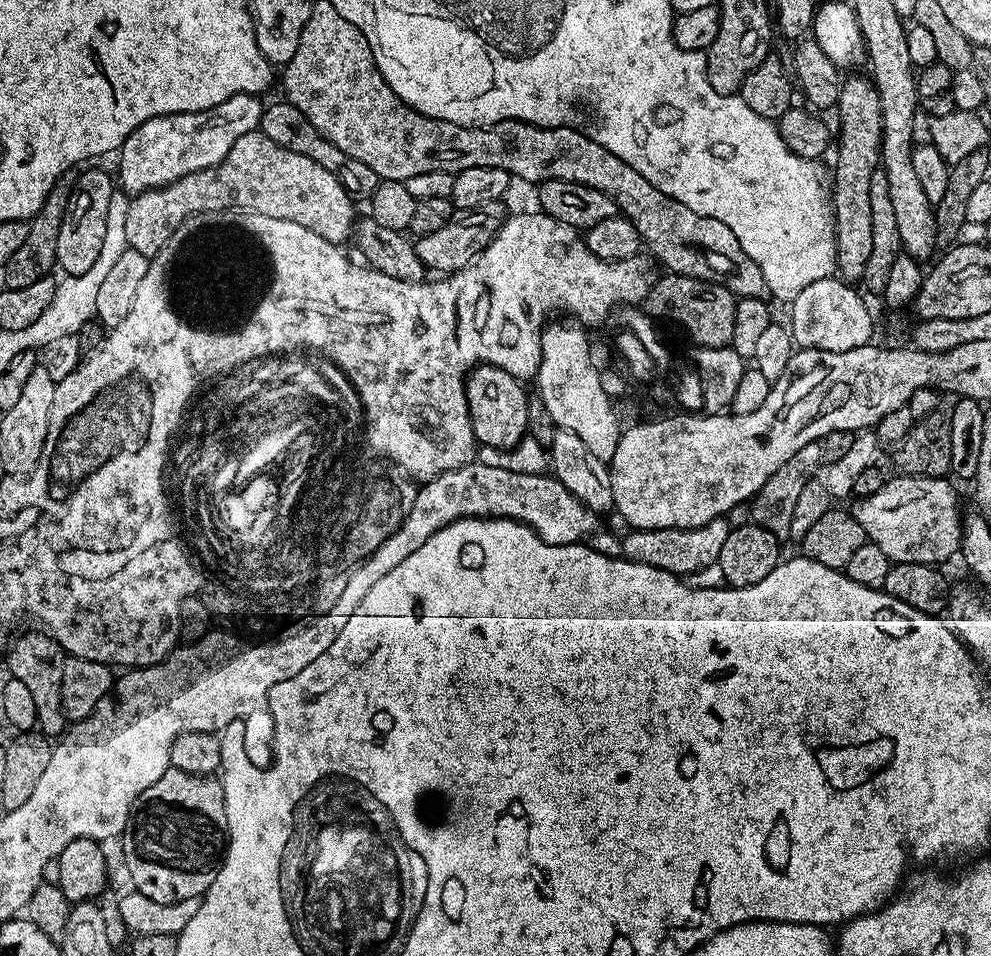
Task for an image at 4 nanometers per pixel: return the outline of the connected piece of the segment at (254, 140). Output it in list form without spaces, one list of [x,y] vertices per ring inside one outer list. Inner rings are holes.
[[[259,130],[250,134],[242,134],[234,146],[230,146],[230,154],[217,168],[198,170],[194,174],[186,174],[178,178],[174,183],[164,188],[149,188],[147,192],[139,193],[129,199],[126,210],[126,242],[128,247],[138,250],[138,254],[149,258],[156,256],[158,250],[182,226],[184,220],[191,216],[197,216],[203,212],[231,212],[243,210],[246,212],[257,212],[266,214],[270,218],[286,218],[298,222],[298,226],[306,226],[306,230],[314,230],[322,238],[331,240],[333,244],[343,245],[344,239],[351,237],[354,225],[358,219],[358,213],[352,209],[353,197],[348,191],[314,158],[306,158],[302,154],[294,154],[289,148],[278,146],[270,142]]]

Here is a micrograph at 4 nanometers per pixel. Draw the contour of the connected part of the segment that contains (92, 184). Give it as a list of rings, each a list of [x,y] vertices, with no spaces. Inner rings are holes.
[[[87,168],[77,175],[76,185],[72,187],[72,201],[68,203],[68,212],[58,230],[56,264],[64,276],[86,274],[86,270],[94,266],[102,251],[102,242],[106,239],[106,214],[114,191],[114,180],[100,168]]]

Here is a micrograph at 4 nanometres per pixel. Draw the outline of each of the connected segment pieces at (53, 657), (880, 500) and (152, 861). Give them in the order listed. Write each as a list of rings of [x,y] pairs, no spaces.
[[[43,630],[28,632],[20,636],[12,644],[8,652],[7,675],[24,683],[34,698],[36,711],[36,724],[39,731],[49,738],[56,738],[65,731],[66,719],[64,717],[63,690],[61,688],[63,664],[66,653],[60,643]]]
[[[906,476],[887,479],[877,493],[861,497],[852,513],[863,528],[865,537],[876,546],[881,547],[892,563],[918,562],[919,564],[942,564],[950,556],[955,557],[960,548],[962,518],[954,488],[945,477]]]
[[[169,767],[166,774],[162,774],[162,778],[158,778],[158,782],[154,782],[154,786],[150,786],[147,790],[142,790],[142,794],[138,794],[138,798],[132,804],[132,813],[128,816],[128,826],[122,833],[122,841],[124,840],[124,864],[128,867],[128,872],[132,876],[136,876],[132,880],[131,887],[135,891],[141,892],[148,898],[152,898],[155,903],[173,904],[178,900],[186,898],[194,898],[195,896],[203,897],[208,891],[212,880],[216,877],[216,872],[220,865],[224,863],[224,854],[228,847],[228,823],[226,822],[226,806],[224,805],[224,785],[215,775],[211,776],[195,776],[194,774],[186,774],[182,770]]]

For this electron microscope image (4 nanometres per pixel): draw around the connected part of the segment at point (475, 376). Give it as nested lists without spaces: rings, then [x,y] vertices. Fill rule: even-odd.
[[[478,364],[466,377],[464,393],[477,445],[486,448],[512,448],[528,430],[529,393],[519,379],[493,364]]]

